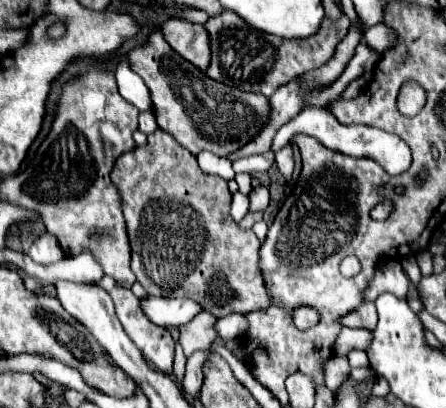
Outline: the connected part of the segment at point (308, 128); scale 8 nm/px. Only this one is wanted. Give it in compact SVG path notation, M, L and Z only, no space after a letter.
M321 107L321 109L303 109L297 117L293 117L289 123L285 123L271 145L271 151L279 151L283 145L287 145L291 141L291 137L295 133L305 133L311 135L315 139L319 139L323 145L327 145L329 149L341 151L345 155L353 155L353 157L371 157L375 159L389 175L401 175L409 169L411 165L411 149L409 145L399 139L397 135L391 135L387 131L375 129L375 127L367 127L367 125L341 125L329 111L329 107Z

